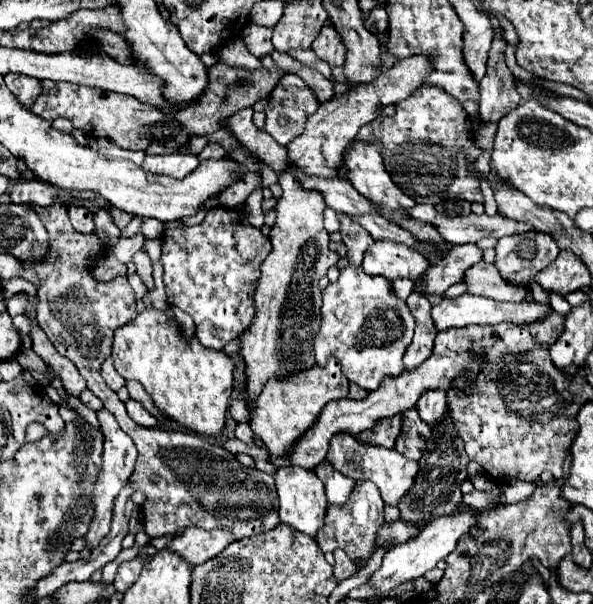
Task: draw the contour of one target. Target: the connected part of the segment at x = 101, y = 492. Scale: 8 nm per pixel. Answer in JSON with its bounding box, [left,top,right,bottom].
[86,409,138,549]

